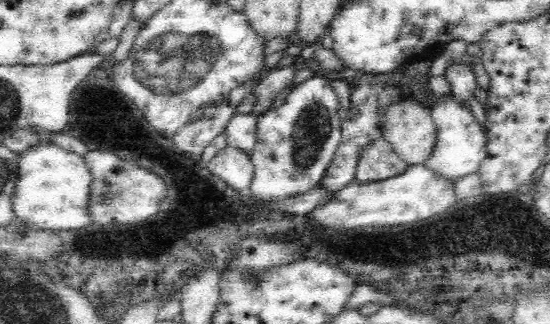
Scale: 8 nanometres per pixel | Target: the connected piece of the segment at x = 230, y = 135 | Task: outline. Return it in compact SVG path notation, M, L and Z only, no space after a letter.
M236 113L227 126L227 145L242 150L247 156L253 154L256 142L257 115Z

